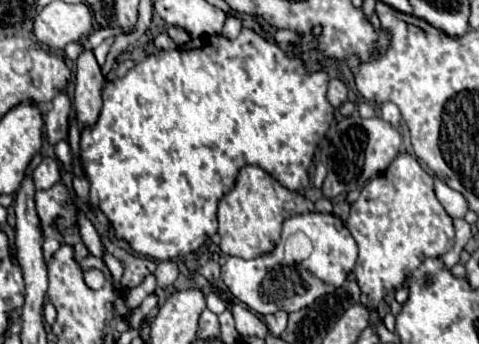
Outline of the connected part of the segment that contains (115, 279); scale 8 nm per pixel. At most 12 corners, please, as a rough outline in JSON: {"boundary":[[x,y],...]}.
{"boundary":[[106,249],[103,260],[111,272],[113,286],[123,287],[120,281],[124,270],[120,261]]}

